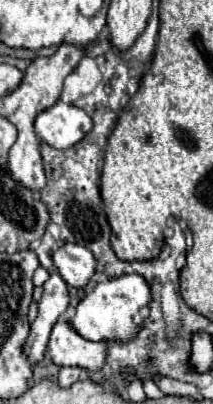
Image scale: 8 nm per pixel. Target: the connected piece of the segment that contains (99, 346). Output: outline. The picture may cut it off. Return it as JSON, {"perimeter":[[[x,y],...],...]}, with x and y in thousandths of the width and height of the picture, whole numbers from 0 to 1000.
{"perimeter":[[[268,795],[230,834],[230,879],[258,903],[343,903],[446,923],[502,903],[502,844],[408,844],[315,795]]]}

